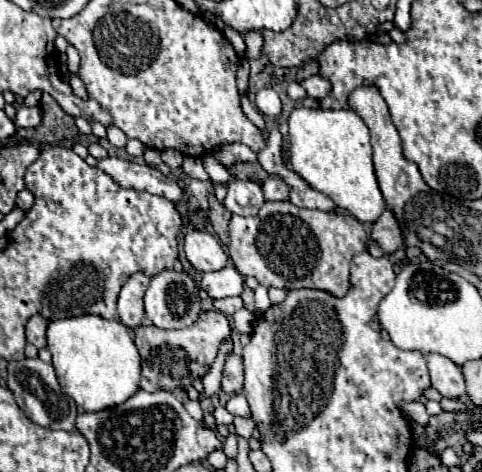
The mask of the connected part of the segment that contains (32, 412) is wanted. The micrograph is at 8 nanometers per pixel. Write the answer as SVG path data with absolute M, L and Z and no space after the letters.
M39 357L23 359L23 361L9 361L7 363L7 387L15 395L17 405L35 425L45 427L45 429L63 429L63 431L75 429L75 417L77 417L75 401L59 385L53 365L41 361Z

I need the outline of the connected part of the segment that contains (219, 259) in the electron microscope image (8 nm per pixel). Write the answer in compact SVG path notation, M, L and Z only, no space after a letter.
M189 229L185 235L185 255L187 261L203 273L219 271L229 263L229 255L223 251L219 239L197 229Z

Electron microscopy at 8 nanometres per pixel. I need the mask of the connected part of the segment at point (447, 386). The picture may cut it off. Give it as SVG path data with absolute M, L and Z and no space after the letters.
M429 353L427 367L431 373L431 387L435 387L443 397L459 399L465 395L465 381L461 367L455 365L451 359L439 353Z

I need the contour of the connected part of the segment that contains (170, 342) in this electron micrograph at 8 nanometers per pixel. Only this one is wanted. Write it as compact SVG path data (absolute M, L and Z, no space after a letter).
M203 311L191 327L185 329L159 329L151 323L143 323L135 329L135 345L141 353L141 389L143 391L173 391L193 385L195 379L203 379L213 365L219 345L231 339L231 325L227 315L219 311Z

